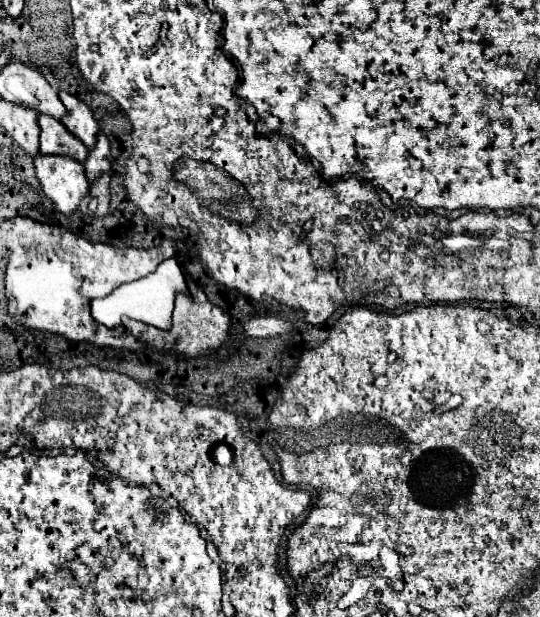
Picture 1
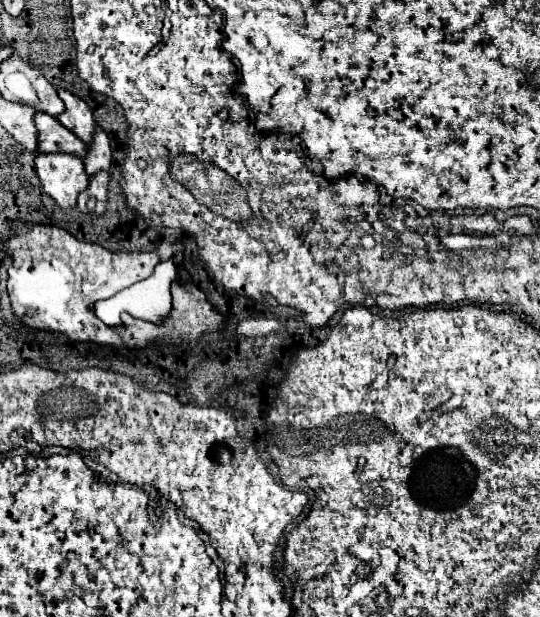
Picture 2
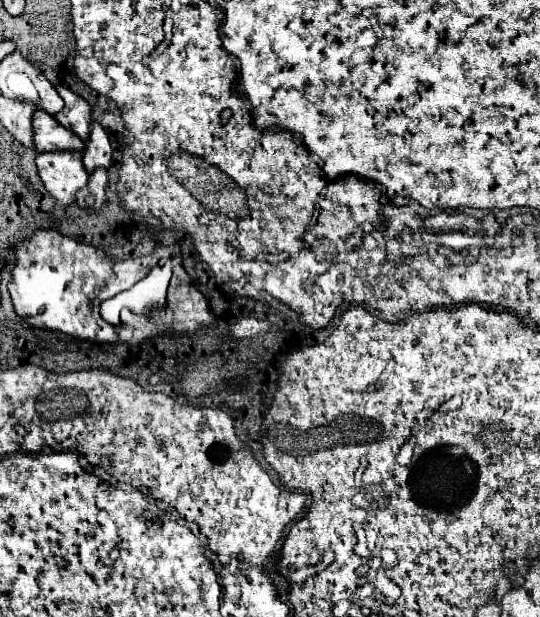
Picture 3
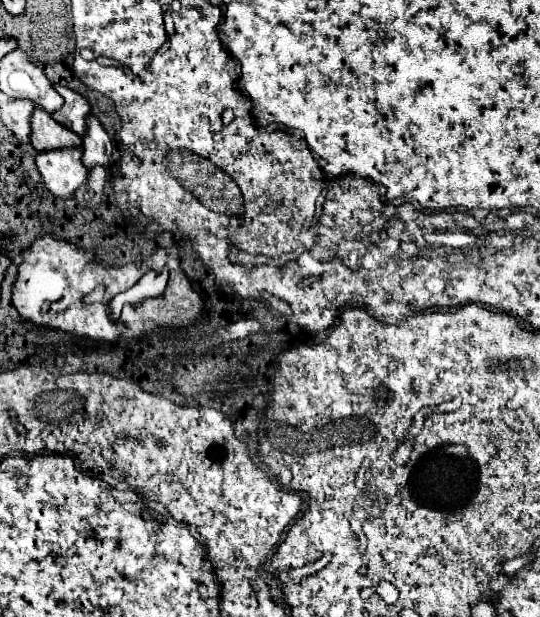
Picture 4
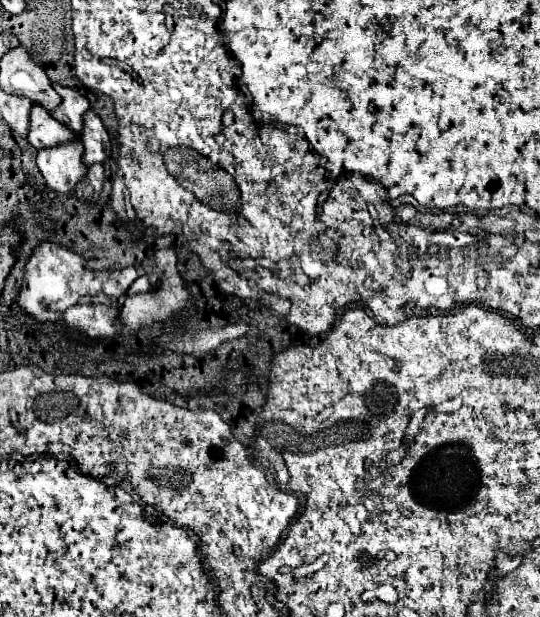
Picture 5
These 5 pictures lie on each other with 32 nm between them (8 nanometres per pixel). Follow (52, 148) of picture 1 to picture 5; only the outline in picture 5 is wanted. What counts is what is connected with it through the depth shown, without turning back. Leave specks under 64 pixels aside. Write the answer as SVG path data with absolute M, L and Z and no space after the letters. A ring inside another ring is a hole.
M32 104L28 142L36 150L60 146L60 144L66 144L66 142L70 142L74 138L76 138L76 134L68 126L54 120L48 110L40 108L40 104Z

